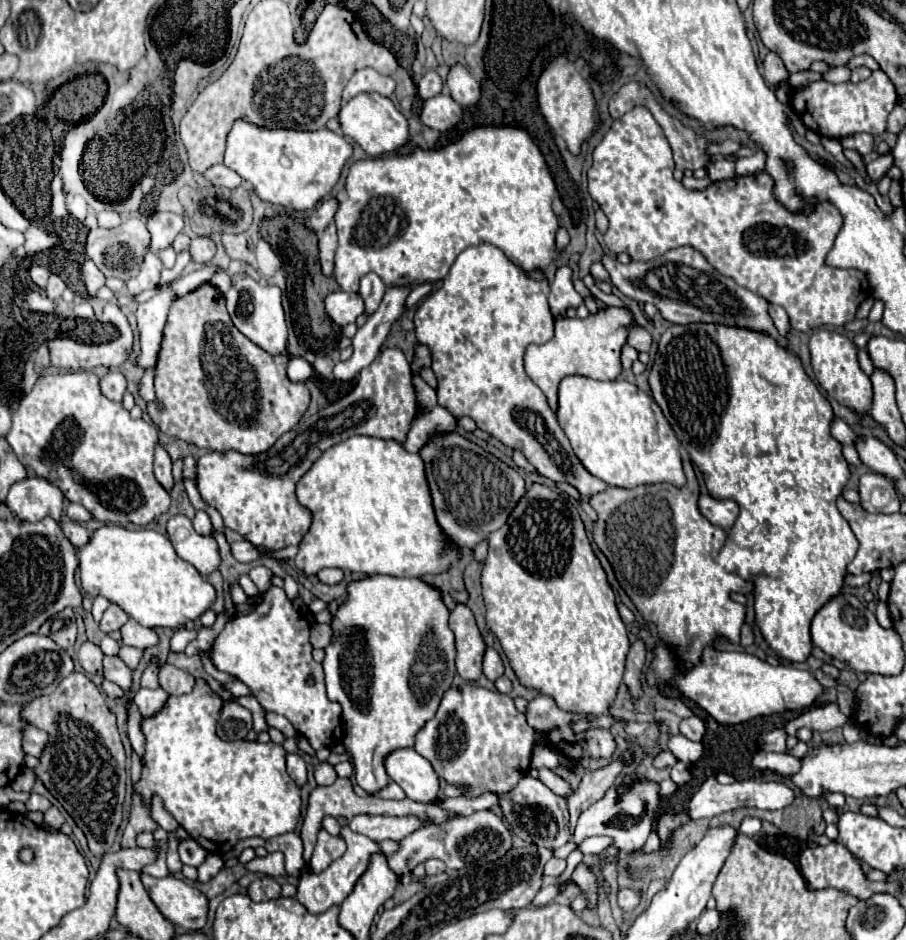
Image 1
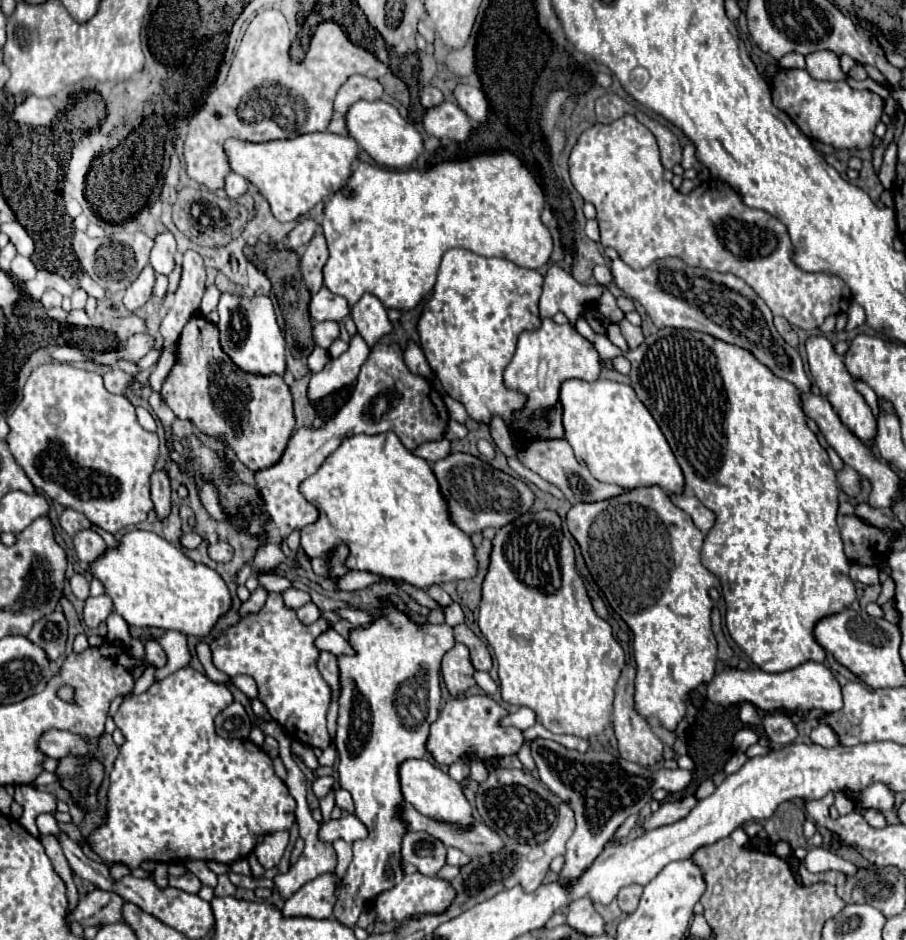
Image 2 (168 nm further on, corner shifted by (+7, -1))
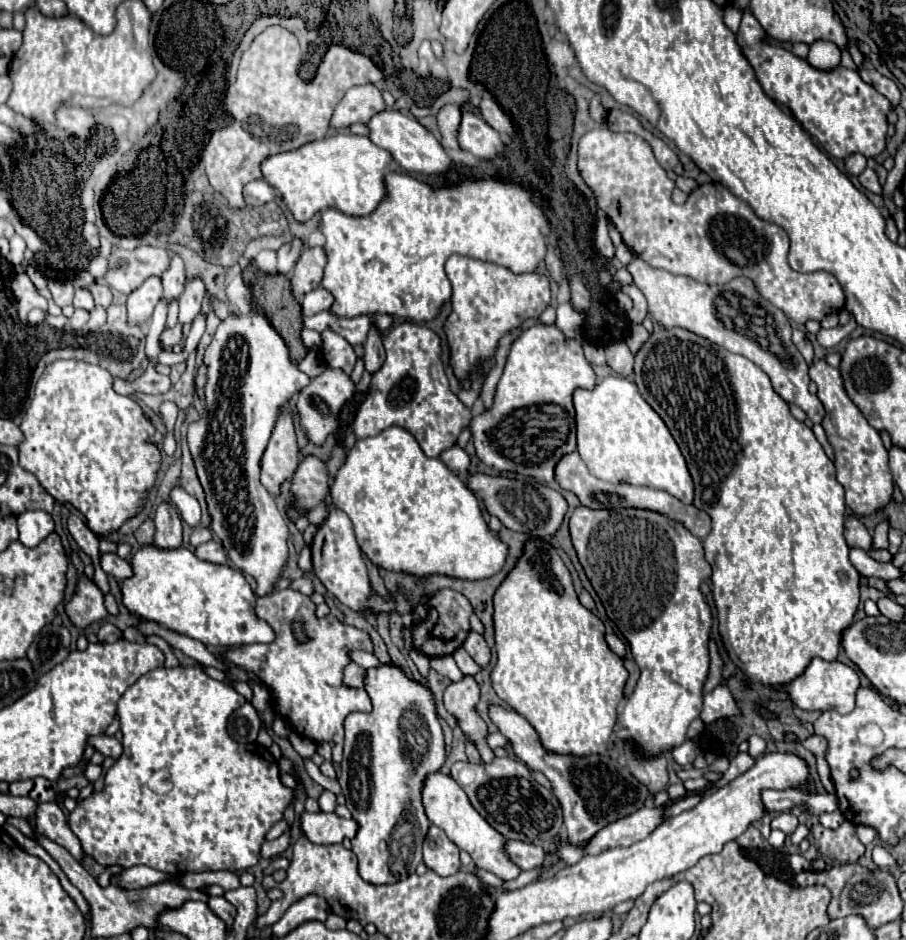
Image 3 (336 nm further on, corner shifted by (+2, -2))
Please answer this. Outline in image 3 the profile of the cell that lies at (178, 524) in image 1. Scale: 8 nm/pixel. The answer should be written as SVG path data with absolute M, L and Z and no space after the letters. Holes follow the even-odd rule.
M196 528L194 532L192 532L192 536L190 536L190 544L196 548L196 546L200 546L200 544L204 544L204 542L208 542L208 540L212 540L212 532L208 530L208 528Z

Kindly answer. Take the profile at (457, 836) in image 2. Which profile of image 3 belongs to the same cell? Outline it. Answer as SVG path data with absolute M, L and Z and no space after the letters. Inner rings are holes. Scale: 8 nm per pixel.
M508 840L506 842L506 856L520 868L520 870L532 870L544 862L546 850L534 844L518 842L518 840Z

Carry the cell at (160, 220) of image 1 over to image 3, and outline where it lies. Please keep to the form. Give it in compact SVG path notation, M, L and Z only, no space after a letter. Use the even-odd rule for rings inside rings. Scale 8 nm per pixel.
M178 254L172 256L168 270L162 274L162 284L164 284L164 298L170 302L172 298L178 298L184 290L184 262Z

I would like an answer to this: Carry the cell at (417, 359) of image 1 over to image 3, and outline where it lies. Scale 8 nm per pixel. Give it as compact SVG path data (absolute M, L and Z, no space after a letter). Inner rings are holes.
M370 330L366 342L364 342L364 362L366 362L366 370L370 374L374 374L382 362L384 362L384 346L382 346L382 334L378 334L378 330Z

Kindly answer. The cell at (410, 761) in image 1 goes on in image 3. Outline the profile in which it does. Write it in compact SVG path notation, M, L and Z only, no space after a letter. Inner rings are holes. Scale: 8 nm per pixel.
M434 772L426 776L424 788L422 788L422 802L424 802L424 810L426 816L430 818L430 822L438 828L442 828L446 832L446 836L460 848L466 850L472 856L472 862L482 868L488 870L492 874L496 874L502 880L512 880L520 874L520 868L510 862L504 854L504 836L500 836L476 810L474 806L470 806L470 800L466 798L466 792L448 776L442 772Z

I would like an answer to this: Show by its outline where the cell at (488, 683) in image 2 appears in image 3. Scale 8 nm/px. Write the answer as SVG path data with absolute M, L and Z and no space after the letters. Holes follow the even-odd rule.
M458 648L454 654L454 660L456 660L456 664L458 664L458 668L464 672L464 674L470 674L470 676L474 676L474 674L478 674L482 668L464 652L464 648Z

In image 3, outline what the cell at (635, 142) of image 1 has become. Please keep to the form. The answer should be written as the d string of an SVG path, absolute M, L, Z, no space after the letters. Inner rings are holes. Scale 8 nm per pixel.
M594 128L586 132L578 142L578 172L586 186L592 190L598 208L606 212L610 222L620 232L624 244L634 256L648 262L652 268L662 268L672 274L692 276L698 282L726 284L732 278L746 276L754 282L760 296L780 308L792 322L806 324L808 320L822 320L828 314L844 308L844 290L838 280L828 272L802 274L794 272L788 264L788 234L778 224L766 222L754 214L754 210L726 190L720 182L708 182L698 186L684 204L672 202L672 190L676 184L666 176L650 144L632 132L610 132L608 128Z

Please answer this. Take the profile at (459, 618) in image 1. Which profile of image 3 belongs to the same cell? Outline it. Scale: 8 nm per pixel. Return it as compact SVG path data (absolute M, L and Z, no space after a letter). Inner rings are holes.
M464 676L458 682L452 682L444 692L444 706L450 714L456 716L462 732L474 740L474 746L478 748L484 762L494 760L494 752L486 744L486 724L476 714L474 706L480 698L480 688L472 676Z

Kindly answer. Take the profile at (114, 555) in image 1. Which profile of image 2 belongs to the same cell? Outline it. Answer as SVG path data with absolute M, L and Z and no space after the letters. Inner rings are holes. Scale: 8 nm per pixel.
M129 531L123 535L121 543L117 549L107 549L101 559L97 559L93 565L93 577L97 577L105 585L105 593L113 599L115 611L135 627L159 627L159 629L177 629L183 635L193 635L197 639L205 639L215 623L231 609L233 599L229 593L227 583L223 577L203 565L203 563L193 563L179 547L171 545L169 541L161 539L159 535L151 531Z

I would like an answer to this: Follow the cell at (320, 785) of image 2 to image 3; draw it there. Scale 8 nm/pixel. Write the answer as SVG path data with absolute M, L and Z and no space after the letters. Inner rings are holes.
M324 790L324 792L320 794L318 804L320 804L320 810L322 810L322 812L334 812L334 808L336 808L336 796L334 796L332 792Z

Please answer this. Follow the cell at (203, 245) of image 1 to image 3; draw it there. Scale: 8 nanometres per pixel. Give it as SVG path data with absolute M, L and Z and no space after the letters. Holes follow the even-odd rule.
M196 276L192 280L186 280L184 292L180 296L180 316L178 316L180 324L190 324L196 318L204 296L206 296L206 288L204 288L202 278Z

